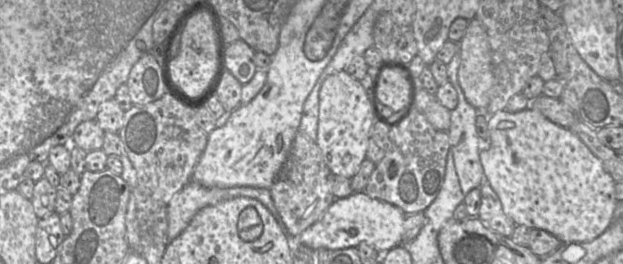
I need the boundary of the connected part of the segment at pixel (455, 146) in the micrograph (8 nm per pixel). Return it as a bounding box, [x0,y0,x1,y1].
[447,41,489,195]

